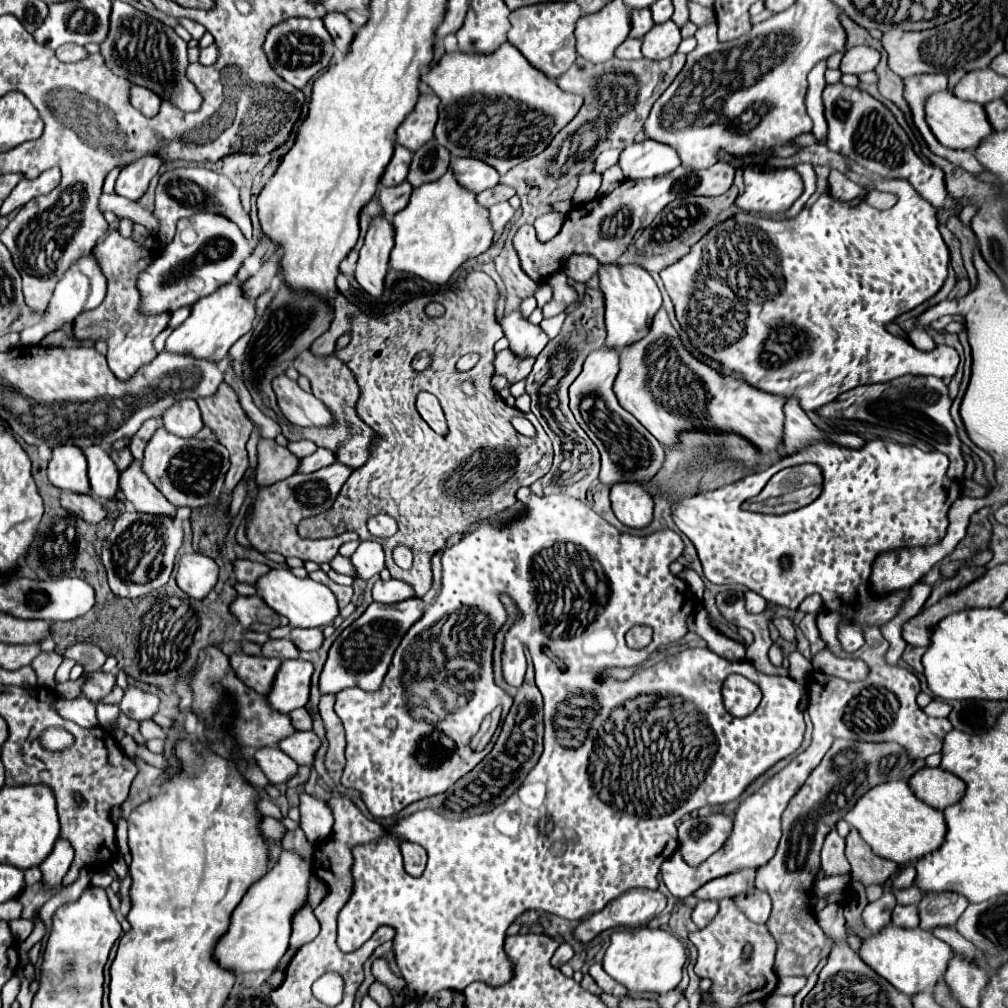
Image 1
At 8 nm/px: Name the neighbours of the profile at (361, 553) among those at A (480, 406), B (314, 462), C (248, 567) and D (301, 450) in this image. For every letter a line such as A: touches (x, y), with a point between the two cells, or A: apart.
A: touches (384, 553)
B: apart
C: apart
D: apart

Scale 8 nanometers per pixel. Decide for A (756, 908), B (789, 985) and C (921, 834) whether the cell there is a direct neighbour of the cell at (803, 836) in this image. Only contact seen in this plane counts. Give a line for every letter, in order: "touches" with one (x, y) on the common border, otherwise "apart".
A: touches (769, 898)
B: touches (794, 976)
C: touches (869, 790)

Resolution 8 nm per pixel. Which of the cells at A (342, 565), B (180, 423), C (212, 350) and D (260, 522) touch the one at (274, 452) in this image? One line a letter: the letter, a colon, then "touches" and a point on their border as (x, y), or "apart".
A: apart
B: apart
C: apart
D: touches (278, 480)

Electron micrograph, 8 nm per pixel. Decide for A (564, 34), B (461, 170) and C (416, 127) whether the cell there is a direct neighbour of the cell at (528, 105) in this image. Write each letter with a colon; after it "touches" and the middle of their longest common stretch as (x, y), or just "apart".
A: touches (529, 61)
B: touches (479, 160)
C: touches (438, 111)

